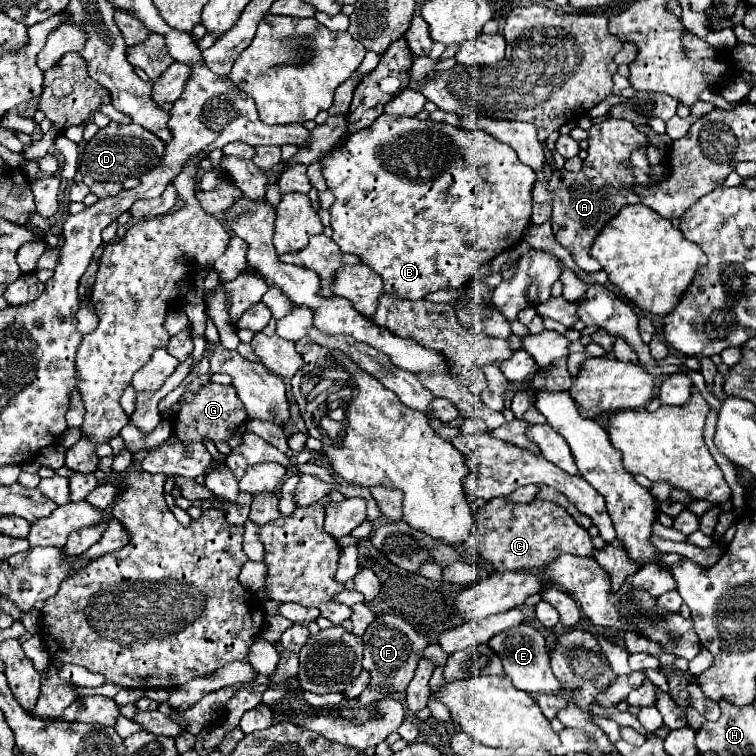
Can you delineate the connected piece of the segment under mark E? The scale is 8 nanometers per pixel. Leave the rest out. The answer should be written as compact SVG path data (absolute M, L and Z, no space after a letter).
M523 623L513 629L507 629L503 633L497 633L489 647L501 657L505 675L511 677L513 685L525 693L545 693L545 695L557 695L561 691L561 683L555 679L549 667L549 653L545 649L545 637L533 629L531 625Z

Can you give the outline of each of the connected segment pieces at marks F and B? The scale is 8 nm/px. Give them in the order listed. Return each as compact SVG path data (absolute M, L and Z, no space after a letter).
M381 613L377 615L377 621L371 623L369 629L365 631L363 641L365 641L363 669L369 671L369 689L379 691L383 695L405 693L417 669L417 661L421 659L423 649L427 647L427 639L419 635L407 621L389 613Z
M383 113L367 129L353 133L345 141L343 147L329 151L321 159L321 163L323 163L323 175L327 179L327 187L333 191L333 195L337 199L335 205L331 207L331 229L333 229L331 239L345 253L357 255L361 259L361 263L365 263L373 271L377 271L383 277L385 293L395 293L397 297L403 297L403 299L423 299L427 293L439 291L437 287L449 287L449 289L463 287L467 281L477 277L477 271L481 265L489 263L499 253L517 245L525 235L525 229L531 225L531 187L535 183L533 169L523 165L517 159L517 153L509 145L489 137L483 131L465 131L461 127L453 127L447 123L435 123L431 119L419 121L417 117L393 117L393 115Z

